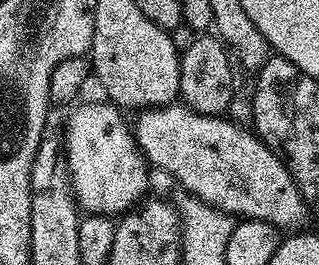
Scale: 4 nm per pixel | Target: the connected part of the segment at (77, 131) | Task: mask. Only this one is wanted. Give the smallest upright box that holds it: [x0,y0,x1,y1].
[63,103,151,215]

